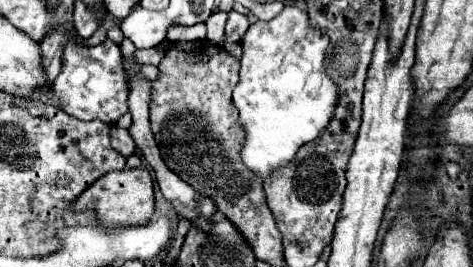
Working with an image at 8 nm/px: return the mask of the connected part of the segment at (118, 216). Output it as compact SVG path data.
M143 167L139 169L123 169L123 171L111 171L109 175L103 175L97 179L97 183L89 185L73 203L77 211L81 209L95 209L97 219L101 223L115 223L115 225L141 225L149 221L155 213L155 201L153 201L153 179L151 173Z

